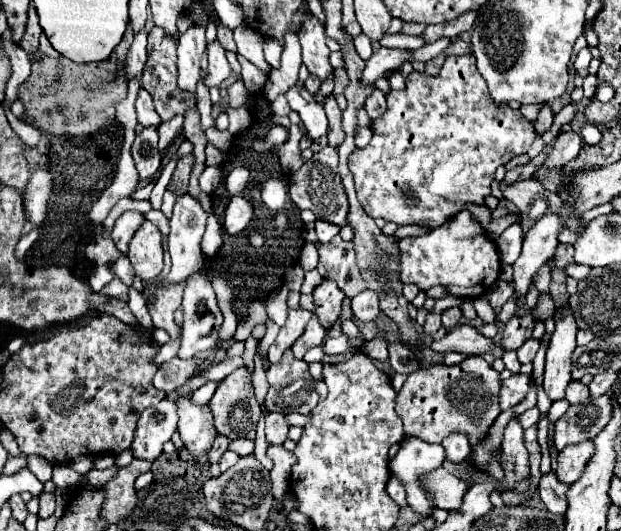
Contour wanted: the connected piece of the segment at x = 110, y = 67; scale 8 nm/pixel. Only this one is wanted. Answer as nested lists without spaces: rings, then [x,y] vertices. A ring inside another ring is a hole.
[[[131,23],[123,35],[123,41],[113,49],[111,57],[99,63],[73,63],[59,55],[43,55],[31,63],[31,75],[19,87],[19,99],[25,105],[25,115],[47,133],[53,135],[85,135],[103,127],[115,117],[115,103],[127,97],[127,73],[125,55],[131,47],[133,33]]]

